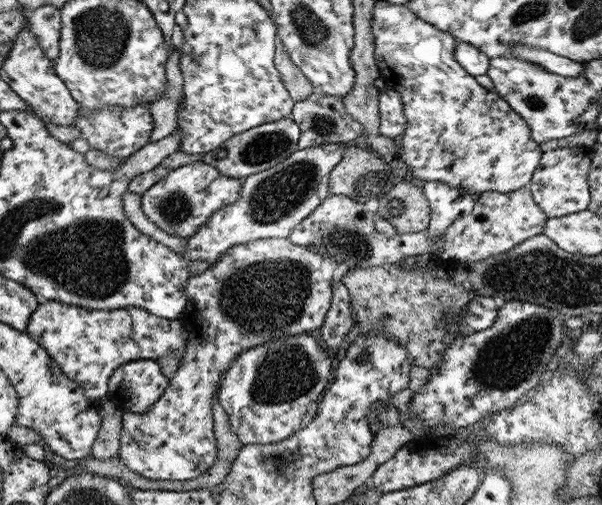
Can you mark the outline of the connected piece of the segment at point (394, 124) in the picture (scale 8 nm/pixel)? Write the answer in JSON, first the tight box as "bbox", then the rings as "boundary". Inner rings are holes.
{"bbox":[378,88,406,140],"boundary":[[[391,88],[383,90],[380,93],[378,109],[380,135],[398,140],[406,129],[399,91]]]}

